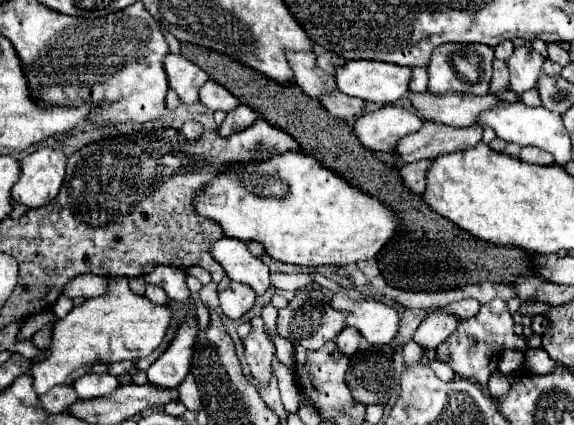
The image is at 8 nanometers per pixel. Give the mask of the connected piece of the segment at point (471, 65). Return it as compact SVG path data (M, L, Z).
M444 44L438 46L432 54L428 64L430 82L428 88L434 94L448 94L448 92L472 92L472 94L488 94L490 80L492 80L492 62L494 62L494 48L486 44Z

